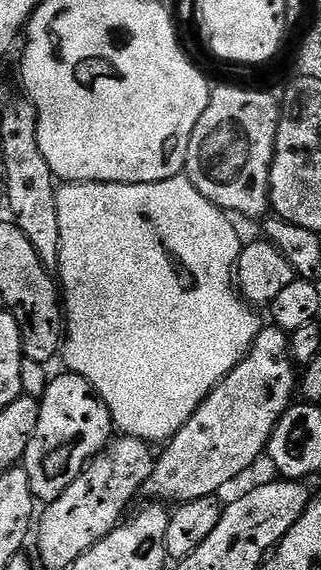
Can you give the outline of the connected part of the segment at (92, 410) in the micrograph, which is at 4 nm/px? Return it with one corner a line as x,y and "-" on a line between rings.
61,371
48,382
43,397
39,398
38,431
26,447
22,467
28,476
32,496
37,502
57,501
78,479
81,468
97,457
114,437
112,416
106,403
82,375

